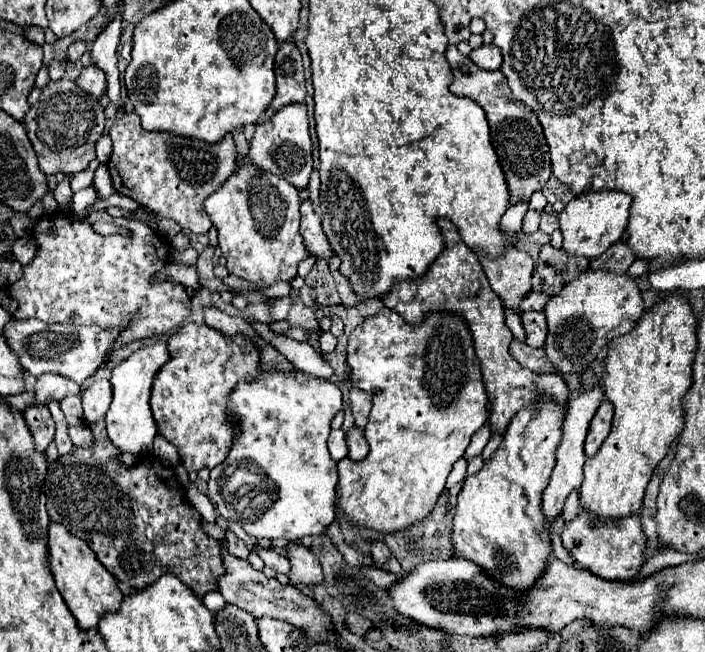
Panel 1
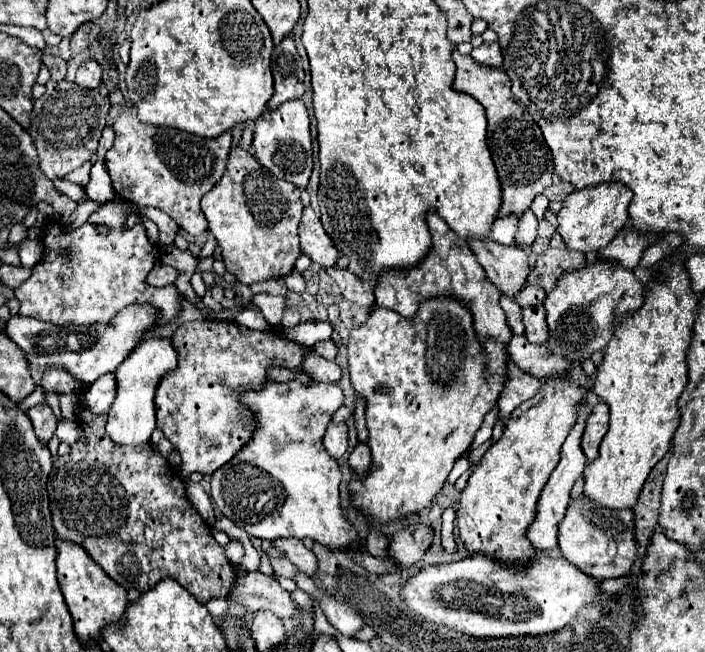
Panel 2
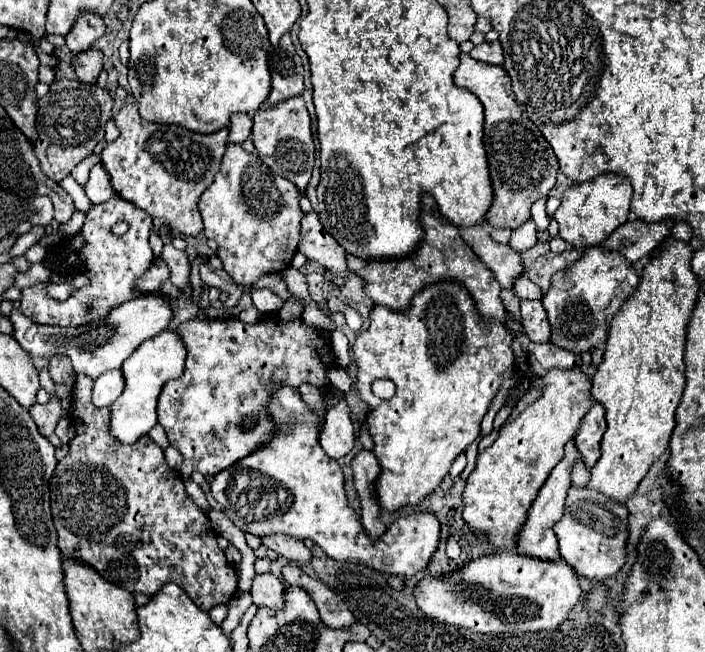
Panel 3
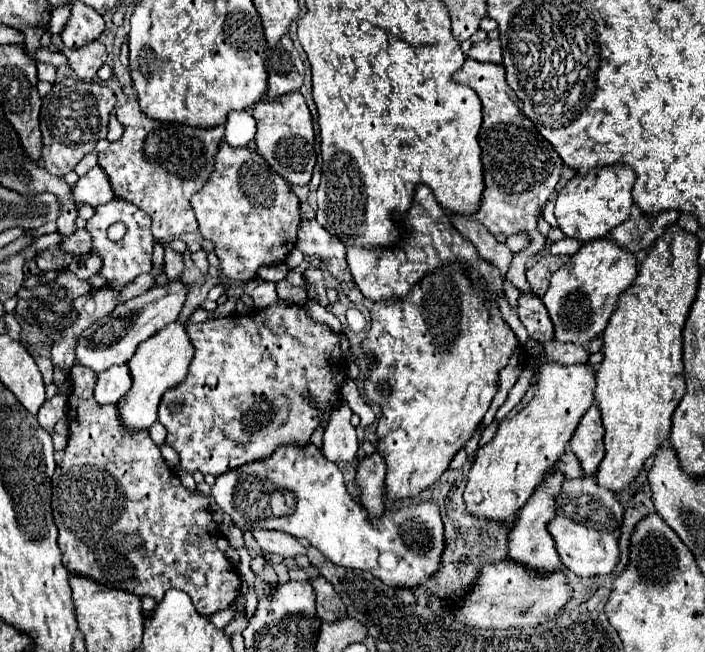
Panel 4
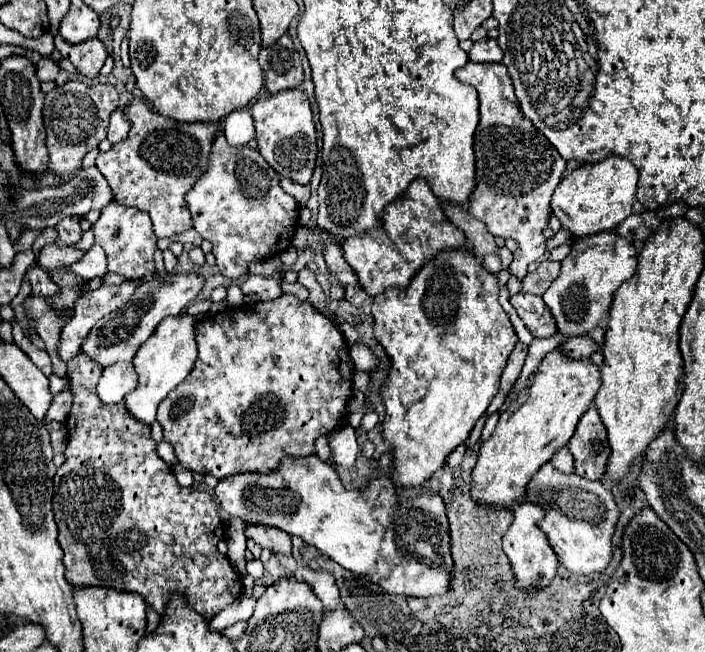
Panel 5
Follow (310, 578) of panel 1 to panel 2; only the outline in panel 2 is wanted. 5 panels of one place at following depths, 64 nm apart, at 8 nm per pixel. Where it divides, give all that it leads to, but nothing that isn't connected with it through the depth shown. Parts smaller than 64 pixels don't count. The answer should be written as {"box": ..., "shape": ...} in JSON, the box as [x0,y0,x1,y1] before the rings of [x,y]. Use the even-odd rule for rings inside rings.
{"box":[274,540,316,576],"shape":[[[276,540],[274,546],[306,576],[314,576],[316,574],[316,556],[312,550],[308,550],[302,540]]]}

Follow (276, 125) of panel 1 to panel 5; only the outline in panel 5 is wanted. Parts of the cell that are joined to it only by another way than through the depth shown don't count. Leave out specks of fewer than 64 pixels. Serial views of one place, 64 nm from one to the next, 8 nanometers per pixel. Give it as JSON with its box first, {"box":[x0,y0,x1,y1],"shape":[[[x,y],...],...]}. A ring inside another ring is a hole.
{"box":[250,90,316,184],"shape":[[[284,90],[282,94],[266,96],[252,104],[250,114],[256,126],[256,142],[264,160],[284,178],[290,178],[296,184],[308,184],[316,164],[316,126],[306,94],[296,90]]]}

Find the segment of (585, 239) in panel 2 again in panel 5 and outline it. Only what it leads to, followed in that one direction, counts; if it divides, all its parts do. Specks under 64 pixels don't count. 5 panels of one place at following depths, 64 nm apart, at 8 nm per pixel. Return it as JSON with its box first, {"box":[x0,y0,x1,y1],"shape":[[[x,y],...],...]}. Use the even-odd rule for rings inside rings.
{"box":[552,156,638,238],"shape":[[[620,156],[596,164],[584,164],[574,172],[566,174],[558,188],[552,194],[552,212],[562,222],[562,228],[572,232],[576,238],[610,232],[614,230],[628,214],[632,214],[632,204],[636,200],[636,182],[638,170],[632,162]]]}

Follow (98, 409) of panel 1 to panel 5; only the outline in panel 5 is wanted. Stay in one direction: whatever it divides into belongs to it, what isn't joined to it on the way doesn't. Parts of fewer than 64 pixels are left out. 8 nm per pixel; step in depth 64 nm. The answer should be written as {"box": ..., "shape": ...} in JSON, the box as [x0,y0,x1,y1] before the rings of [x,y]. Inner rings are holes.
{"box":[98,362,136,404],"shape":[[[118,362],[102,370],[102,378],[98,382],[98,398],[104,404],[118,404],[124,400],[128,390],[136,388],[136,372],[132,362]]]}

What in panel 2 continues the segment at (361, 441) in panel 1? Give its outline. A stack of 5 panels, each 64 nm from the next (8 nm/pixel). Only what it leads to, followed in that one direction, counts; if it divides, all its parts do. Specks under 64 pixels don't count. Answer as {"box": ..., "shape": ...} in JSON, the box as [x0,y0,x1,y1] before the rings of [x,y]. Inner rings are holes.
{"box":[348,440,370,476],"shape":[[[358,440],[358,444],[356,444],[356,448],[352,450],[348,462],[350,462],[350,466],[352,466],[356,472],[360,472],[360,476],[364,476],[364,474],[368,472],[368,468],[370,468],[370,448],[366,446],[366,442],[360,442],[360,440]]]}

